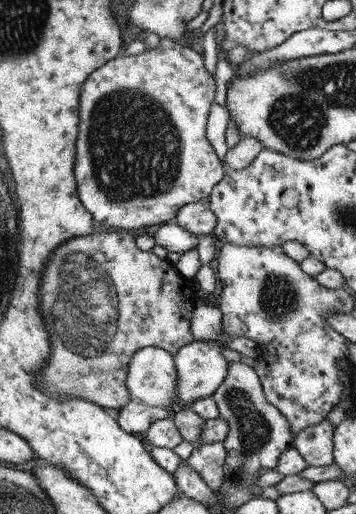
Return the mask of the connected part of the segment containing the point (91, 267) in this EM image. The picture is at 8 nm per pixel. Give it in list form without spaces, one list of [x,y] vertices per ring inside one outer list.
[[[113,230],[112,232],[105,232],[105,234],[95,232],[93,235],[76,237],[60,245],[59,250],[55,250],[53,258],[47,262],[47,270],[43,274],[39,294],[41,294],[41,308],[43,308],[43,316],[45,316],[45,326],[49,330],[50,358],[46,361],[43,372],[39,376],[34,376],[34,385],[40,391],[55,399],[68,399],[71,397],[89,400],[94,404],[99,404],[103,409],[111,413],[117,412],[118,414],[120,409],[132,399],[129,390],[126,388],[126,375],[129,362],[140,349],[149,346],[158,347],[174,356],[181,348],[194,342],[190,321],[198,299],[195,292],[195,282],[184,278],[176,270],[176,266],[167,258],[162,260],[155,256],[152,251],[141,251],[137,247],[135,238],[127,231]]]

